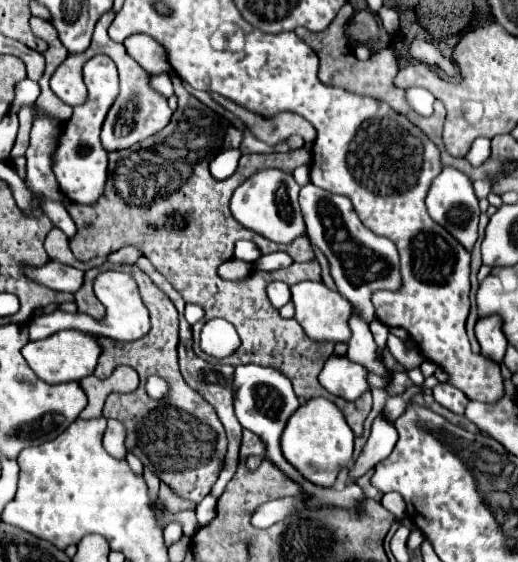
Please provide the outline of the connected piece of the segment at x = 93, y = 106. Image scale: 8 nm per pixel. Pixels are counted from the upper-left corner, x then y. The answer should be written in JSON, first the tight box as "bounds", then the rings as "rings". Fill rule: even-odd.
{"bounds":[53,55,118,205],"rings":[[[94,55],[92,59],[88,59],[82,73],[84,73],[84,83],[88,87],[88,99],[82,105],[74,107],[72,117],[64,123],[64,131],[54,151],[53,171],[56,179],[60,179],[60,189],[64,197],[76,203],[92,205],[102,195],[106,183],[108,155],[100,143],[100,127],[106,119],[108,109],[116,99],[118,75],[116,75],[116,65],[106,55]]]}

